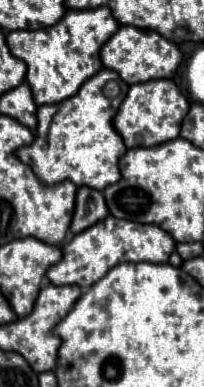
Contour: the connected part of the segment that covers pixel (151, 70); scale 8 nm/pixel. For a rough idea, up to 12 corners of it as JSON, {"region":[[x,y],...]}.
{"region":[[120,27],[100,51],[128,85],[174,77],[182,51]]}

